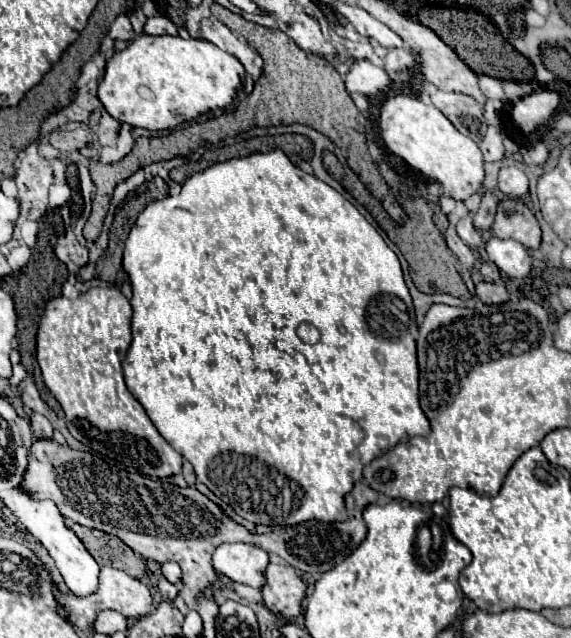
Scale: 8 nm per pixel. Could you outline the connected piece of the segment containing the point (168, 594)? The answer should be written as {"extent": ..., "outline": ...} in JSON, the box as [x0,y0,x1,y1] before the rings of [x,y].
{"extent":[158,578,178,600],"outline":[[[160,578],[158,582],[158,588],[160,588],[160,594],[162,594],[162,600],[174,600],[178,596],[178,586],[174,586],[172,582],[168,582],[166,578]]]}

